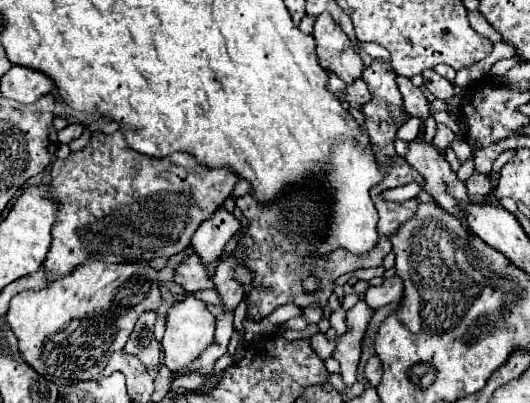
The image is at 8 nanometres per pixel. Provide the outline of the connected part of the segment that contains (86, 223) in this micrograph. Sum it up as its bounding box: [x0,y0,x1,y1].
[44,129,240,281]

